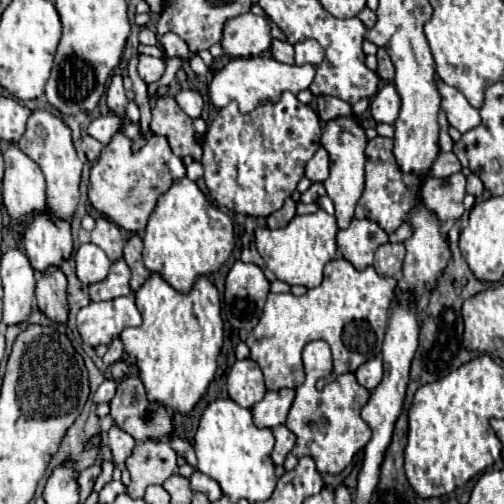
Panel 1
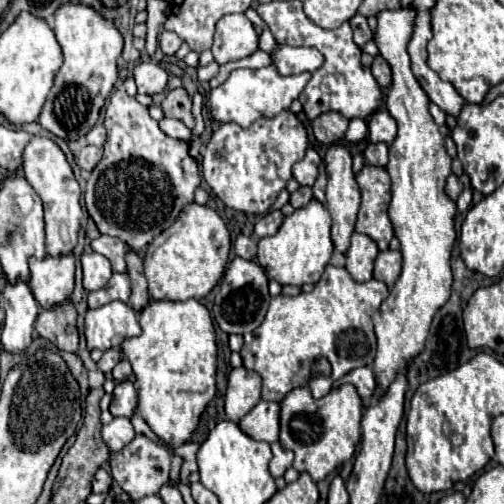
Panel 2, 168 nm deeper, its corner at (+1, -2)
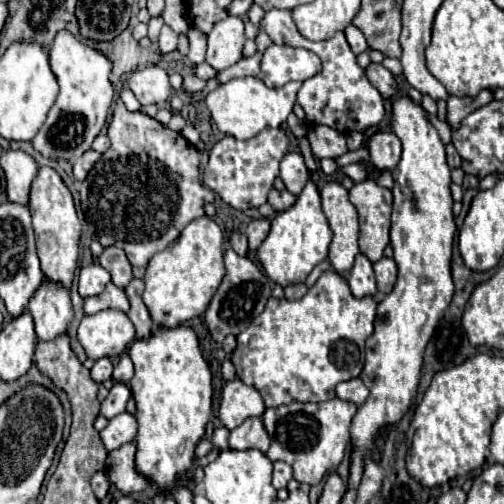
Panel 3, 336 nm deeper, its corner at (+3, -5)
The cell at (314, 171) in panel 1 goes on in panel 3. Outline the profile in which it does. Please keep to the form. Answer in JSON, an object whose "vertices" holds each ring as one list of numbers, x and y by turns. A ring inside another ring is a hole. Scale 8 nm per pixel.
{"vertices":[[287,152,285,158,281,160,281,170,279,170,279,176,285,184,285,188,291,192,291,194,301,194,301,190,305,188,305,182,309,178,307,174,307,166,305,166,305,160,299,152]]}

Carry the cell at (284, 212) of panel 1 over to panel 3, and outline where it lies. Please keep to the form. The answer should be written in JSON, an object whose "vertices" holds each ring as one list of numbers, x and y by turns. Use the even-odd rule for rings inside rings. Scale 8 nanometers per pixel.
{"vertices":[[259,218,259,220,251,220,251,222,249,222,245,234,247,234,247,238,249,238,249,250,251,250,251,252,255,252,255,250,261,246,261,242,267,238,269,226,271,226,271,224,269,224,267,218]]}

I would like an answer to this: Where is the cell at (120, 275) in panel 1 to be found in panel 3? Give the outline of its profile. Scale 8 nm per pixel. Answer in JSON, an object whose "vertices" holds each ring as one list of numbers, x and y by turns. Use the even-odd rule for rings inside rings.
{"vertices":[[113,282,107,284,107,288,93,298,85,300,85,314,97,314,101,310,121,310,121,312,129,312,129,300,125,296,125,290,113,286]]}

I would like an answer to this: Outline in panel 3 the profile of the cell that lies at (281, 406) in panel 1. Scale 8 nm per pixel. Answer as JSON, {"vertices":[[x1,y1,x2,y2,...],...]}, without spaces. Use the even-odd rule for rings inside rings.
{"vertices":[[247,418,241,426,231,430,229,448,231,450,257,448,261,452,267,452,269,450,269,436,265,434,261,418]]}

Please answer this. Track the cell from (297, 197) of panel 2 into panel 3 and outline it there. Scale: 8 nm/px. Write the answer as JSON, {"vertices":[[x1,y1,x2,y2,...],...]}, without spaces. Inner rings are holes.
{"vertices":[[273,188,273,190,267,194,267,202,273,206,275,212,281,212,281,210,289,208,289,206,295,202,295,196,289,194,287,190,275,190,275,188]]}

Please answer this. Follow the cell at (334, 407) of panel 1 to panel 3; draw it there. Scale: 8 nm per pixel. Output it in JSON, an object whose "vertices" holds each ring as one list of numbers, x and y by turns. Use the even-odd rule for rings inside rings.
{"vertices":[[333,398,327,402,291,402,279,408,267,408,263,412,263,426,271,438,271,448,267,450,267,458,271,462,281,460,287,462,297,482,305,482,309,486,319,484,323,476,337,468,345,456,349,444,349,426,357,412,357,406,345,402,341,398]]}

